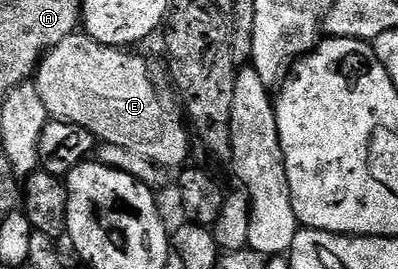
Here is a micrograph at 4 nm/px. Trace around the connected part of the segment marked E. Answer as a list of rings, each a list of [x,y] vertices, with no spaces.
[[[84,34],[63,38],[63,42],[59,42],[59,46],[45,53],[45,57],[37,65],[35,83],[39,90],[39,98],[43,98],[43,106],[47,106],[52,119],[83,126],[83,130],[87,130],[100,143],[134,152],[140,158],[149,159],[158,168],[180,169],[189,156],[189,136],[191,140],[186,117],[176,103],[173,105],[157,89],[148,62],[141,56],[132,56],[131,53],[129,50],[109,48]]]

